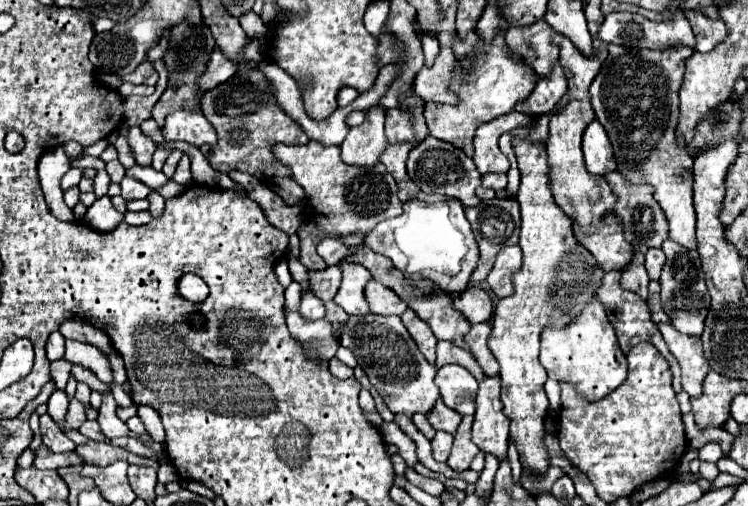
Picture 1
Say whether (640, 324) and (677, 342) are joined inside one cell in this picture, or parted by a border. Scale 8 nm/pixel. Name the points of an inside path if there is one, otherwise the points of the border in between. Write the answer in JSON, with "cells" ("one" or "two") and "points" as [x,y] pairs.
{"cells":"two","points":[[657,324],[670,353],[674,355],[680,364],[683,390]]}

